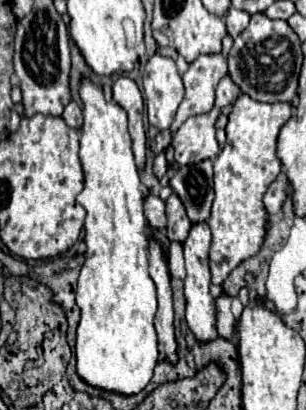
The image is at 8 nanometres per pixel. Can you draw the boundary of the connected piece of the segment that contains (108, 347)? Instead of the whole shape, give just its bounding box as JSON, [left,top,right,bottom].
[76,80,158,394]

